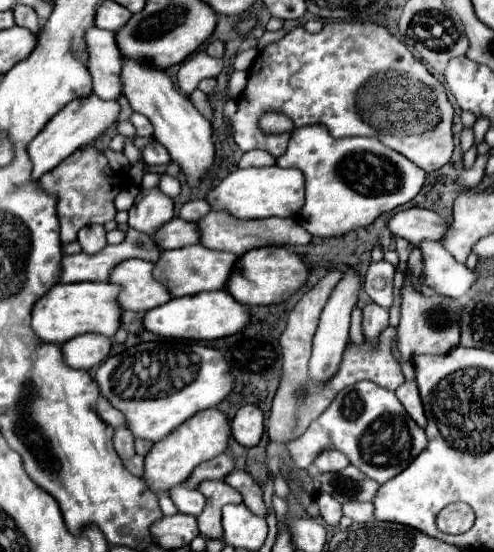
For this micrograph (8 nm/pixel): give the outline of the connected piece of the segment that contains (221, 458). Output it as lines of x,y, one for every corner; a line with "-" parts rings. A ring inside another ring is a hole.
222,453
218,457
214,457
212,461
206,461
204,465
198,465
190,477
190,481
186,483
188,487
198,487
198,483
202,479
222,479
226,477
230,471
236,469
236,459
230,453

